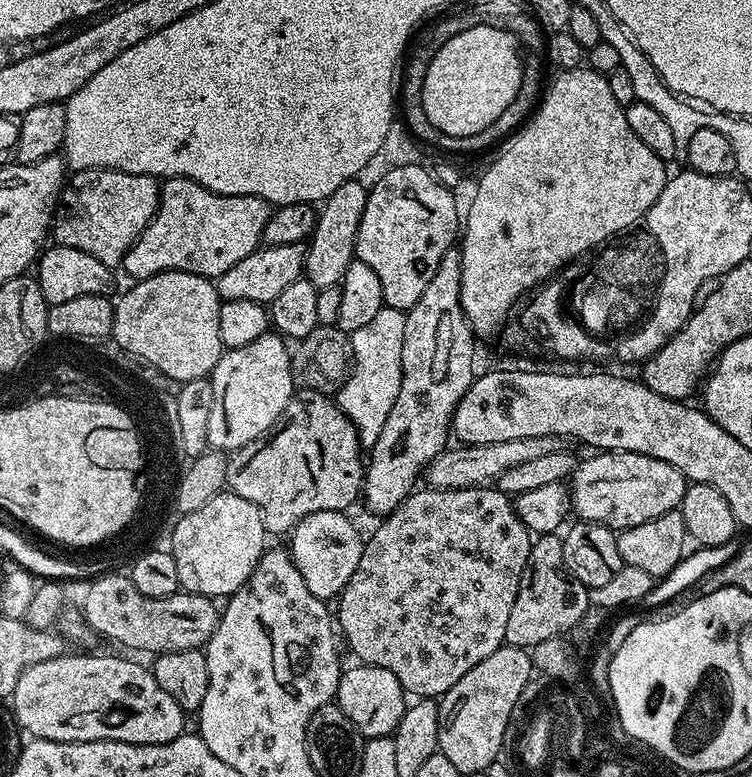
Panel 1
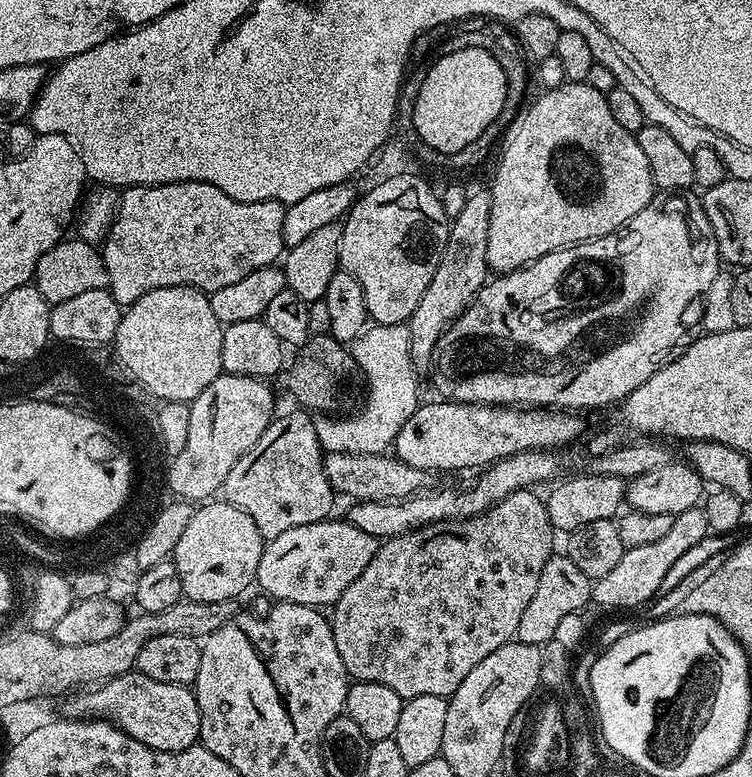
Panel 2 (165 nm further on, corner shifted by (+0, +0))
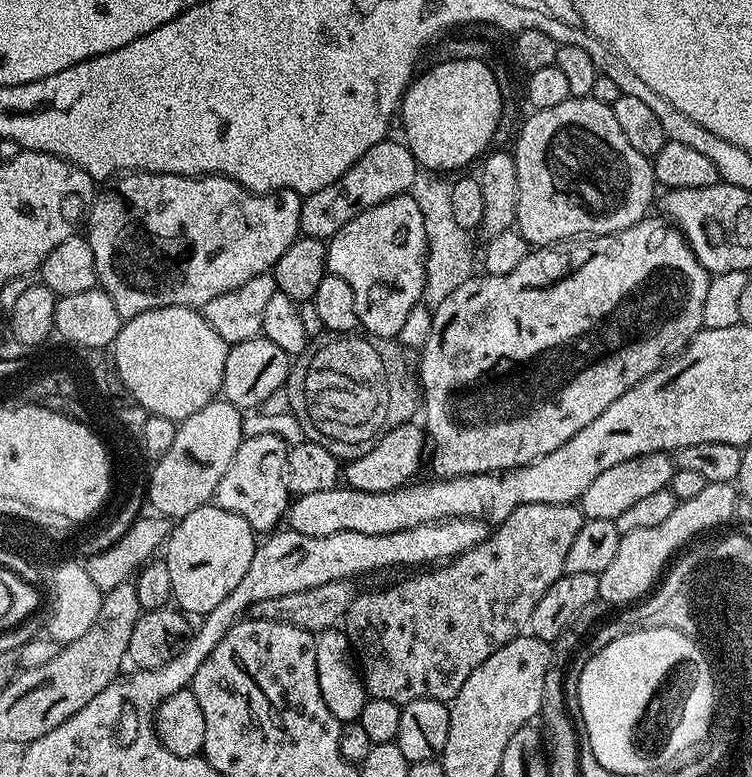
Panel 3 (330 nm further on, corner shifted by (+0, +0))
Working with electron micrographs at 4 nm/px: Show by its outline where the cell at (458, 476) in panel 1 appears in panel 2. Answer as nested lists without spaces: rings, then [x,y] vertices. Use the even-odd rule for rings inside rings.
[[[330,452],[325,455],[324,469],[333,493],[349,496],[349,501],[386,502],[404,500],[418,492],[431,489],[433,473],[422,468],[406,466],[395,454],[346,454]]]

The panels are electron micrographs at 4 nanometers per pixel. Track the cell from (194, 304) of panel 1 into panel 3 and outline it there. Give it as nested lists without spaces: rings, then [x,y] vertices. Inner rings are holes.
[[[162,306],[158,310],[146,310],[146,314],[127,317],[121,323],[110,353],[116,359],[114,368],[122,373],[123,391],[132,395],[145,413],[179,422],[221,395],[229,347],[225,340],[218,338],[214,326],[206,322],[203,311],[186,306]]]

